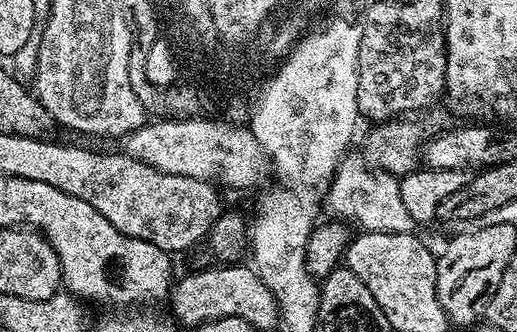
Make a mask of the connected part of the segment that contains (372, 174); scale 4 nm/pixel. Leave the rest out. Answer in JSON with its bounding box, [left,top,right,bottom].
[326,156,414,233]

